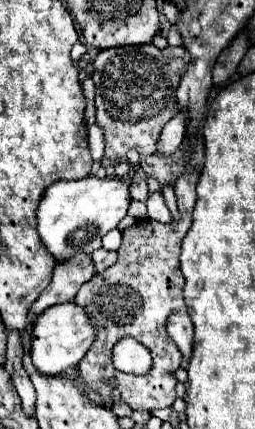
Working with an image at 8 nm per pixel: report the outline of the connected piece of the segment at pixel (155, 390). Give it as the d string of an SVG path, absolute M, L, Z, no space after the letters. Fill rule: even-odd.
M197 171L179 175L175 179L179 219L173 219L167 225L145 219L143 223L125 229L121 249L117 251L119 253L117 263L105 269L103 273L97 273L89 283L81 285L81 291L75 297L75 303L85 307L91 323L97 329L97 341L81 359L79 371L83 383L97 389L99 395L105 399L105 407L109 409L113 387L119 387L121 397L127 401L131 409L137 411L171 407L177 397L175 371L181 365L181 351L177 349L173 339L169 339L169 333L165 331L165 319L169 317L169 311L185 311L185 301L181 299L185 281L179 269L179 253L181 241L191 227L191 211L195 207L197 181L199 181ZM127 335L143 343L153 357L153 365L147 377L125 375L117 371L111 363L111 351L115 343Z

